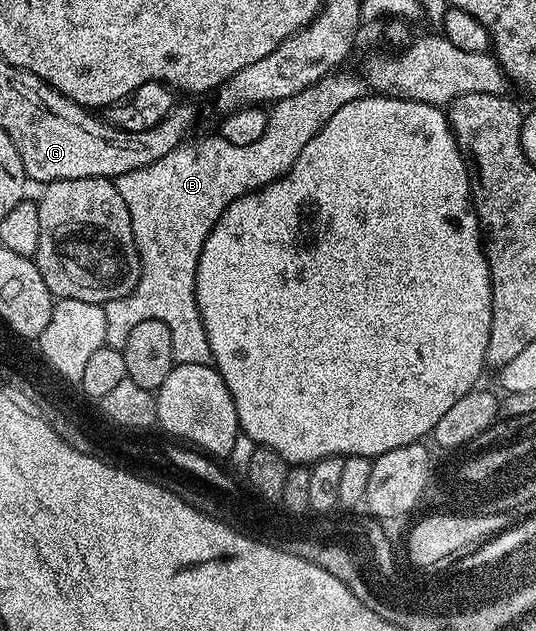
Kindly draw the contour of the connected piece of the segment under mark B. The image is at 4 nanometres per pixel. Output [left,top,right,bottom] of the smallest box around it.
[104,70,368,366]

